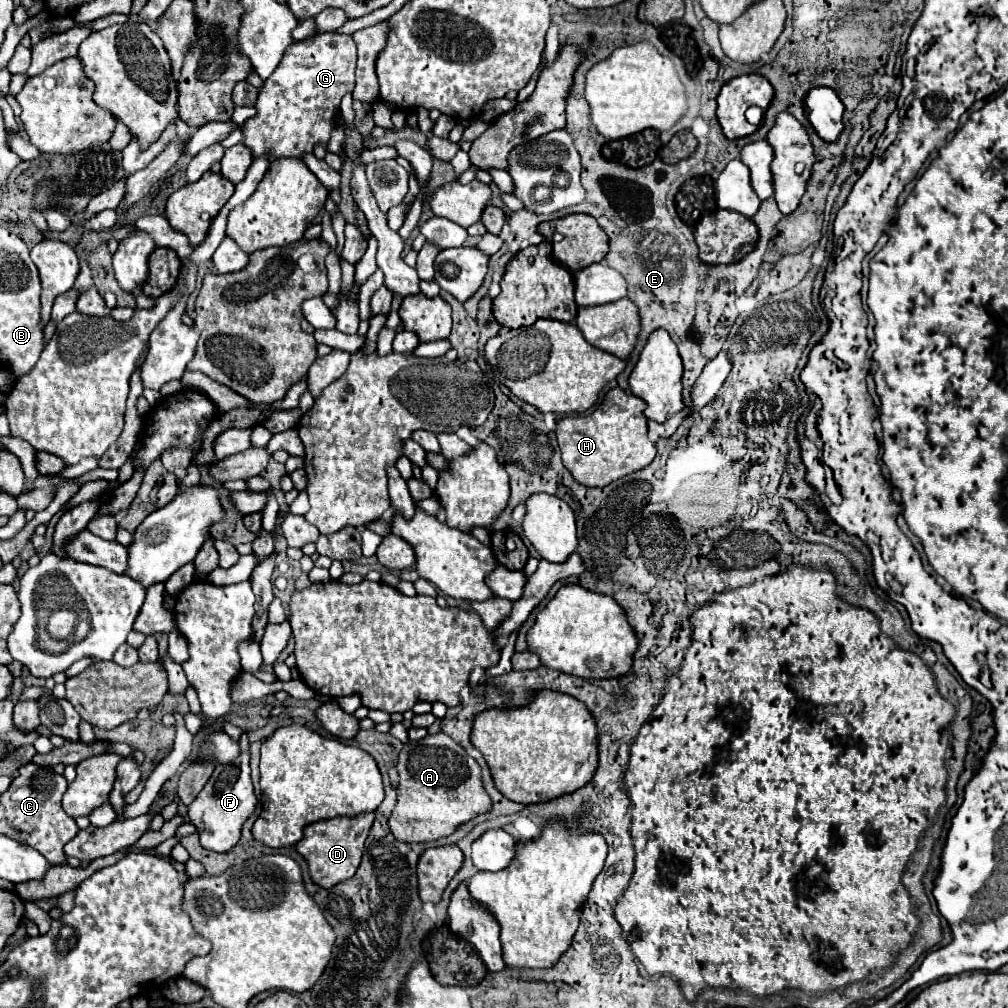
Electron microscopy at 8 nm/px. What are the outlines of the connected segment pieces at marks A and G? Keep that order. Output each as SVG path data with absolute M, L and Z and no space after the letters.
M446 734L426 736L418 742L404 744L398 758L400 786L398 804L388 824L400 842L434 842L456 832L474 816L492 808L492 800L482 782L478 762Z
M324 32L316 34L312 42L292 44L258 94L258 114L242 124L244 144L252 150L254 158L266 152L270 152L272 160L282 156L302 158L304 152L314 150L316 142L326 146L340 100L354 90L354 70L356 42L352 36Z

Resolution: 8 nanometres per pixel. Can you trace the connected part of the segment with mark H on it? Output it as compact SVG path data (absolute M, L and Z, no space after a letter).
M612 388L592 414L558 420L556 436L562 450L562 462L580 484L604 488L626 474L646 468L654 460L656 446L648 438L644 408L646 404L640 398L620 388Z

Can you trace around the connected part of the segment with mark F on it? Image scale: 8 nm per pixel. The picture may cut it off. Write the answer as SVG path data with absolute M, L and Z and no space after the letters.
M246 752L246 754L240 754L240 766L234 766L234 764L222 764L222 766L218 766L216 774L212 774L212 778L200 790L200 794L196 796L196 800L188 806L188 818L198 828L200 844L206 850L220 852L220 854L230 852L238 844L238 840L240 840L242 824L256 810L258 798L256 798L254 788L252 788L248 760L250 760L250 756Z

